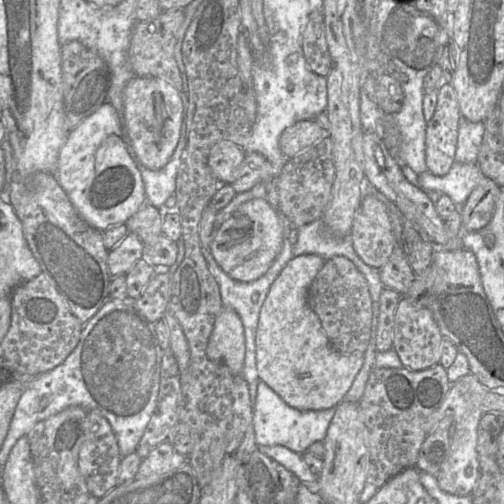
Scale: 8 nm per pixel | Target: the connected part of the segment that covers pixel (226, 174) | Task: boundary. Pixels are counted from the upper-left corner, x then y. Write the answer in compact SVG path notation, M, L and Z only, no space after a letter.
M223 140L217 142L209 151L208 165L216 179L231 184L233 175L246 156L246 152L237 144Z

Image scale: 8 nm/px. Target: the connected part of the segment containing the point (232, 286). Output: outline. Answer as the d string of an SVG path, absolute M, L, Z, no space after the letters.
M277 210L277 214L283 229L283 243L282 243L281 251L278 254L278 256L275 258L275 260L273 261L269 269L266 271L266 273L254 281L241 282L232 279L217 264L211 251L209 249L202 248L202 253L206 259L208 269L219 285L219 291L220 291L223 307L234 310L239 315L241 322L243 324L244 337L245 337L245 357L244 357L244 363L242 369L242 376L248 384L252 407L256 400L257 385L260 381L260 378L258 376L257 366L256 366L256 344L255 344L256 330L258 326L260 310L270 290L271 285L278 277L280 272L283 270L283 268L286 266L286 264L293 258L293 245L289 240L289 234L291 230L295 228L295 226L281 212L281 210Z

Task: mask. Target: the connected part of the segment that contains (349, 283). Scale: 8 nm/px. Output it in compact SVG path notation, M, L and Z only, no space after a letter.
M344 256L326 260L308 289L308 303L336 351L343 354L365 351L371 337L372 300L364 276L352 261Z

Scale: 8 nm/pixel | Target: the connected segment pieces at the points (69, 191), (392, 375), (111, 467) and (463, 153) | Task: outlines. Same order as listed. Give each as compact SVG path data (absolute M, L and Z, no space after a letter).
M104 102L95 112L93 112L91 115L89 115L88 117L86 117L81 123L79 123L74 129L72 129L68 133L67 138L66 138L66 141L65 141L64 145L62 146L62 148L61 148L61 150L59 152L58 162L57 162L57 165L56 165L56 169L53 172L53 175L56 178L58 184L60 185L60 187L67 194L69 200L71 201L72 205L74 206L74 208L76 209L76 211L78 212L78 214L89 225L93 226L94 228L97 228L97 229L101 230L102 232L105 231L106 229L108 229L109 226L112 225L112 224L115 224L115 223L117 223L117 224L125 223L128 220L128 218L130 216L132 216L134 213L136 213L140 209L140 207L147 201L147 198L145 196L145 191L144 191L144 184L143 184L143 181L142 181L142 177L141 177L140 171L137 168L137 165L135 164L134 160L132 159L132 157L131 157L131 155L129 153L128 147L127 147L127 145L125 143L125 131L124 131L124 128L123 128L123 121L122 121L122 126L121 126L121 122L120 122L119 116L117 114L116 110L114 109L114 107L109 102Z
M439 363L420 371L373 368L359 401L361 419L368 431L367 483L379 489L404 469L416 465L427 437L423 423L441 405L450 386L447 371Z
M98 410L88 411L84 432L84 439L79 451L78 467L85 479L90 496L99 499L119 484L121 455L111 425Z
M460 116L455 162L477 163L484 131L484 121L470 122L463 116Z

